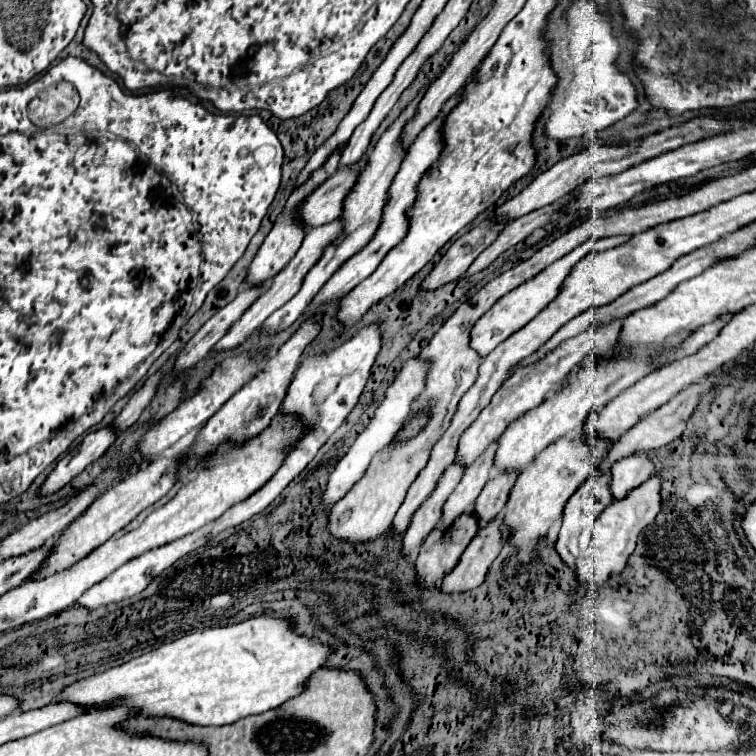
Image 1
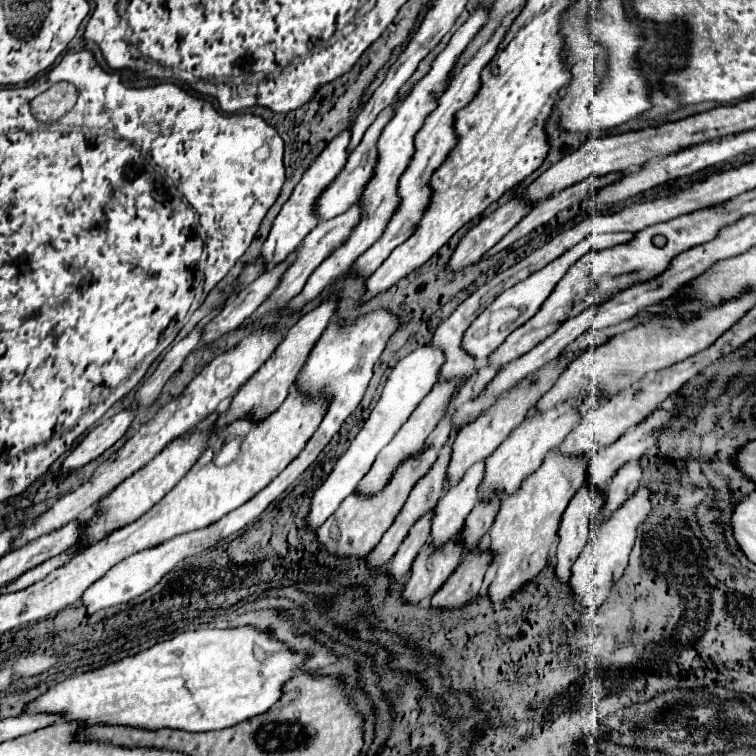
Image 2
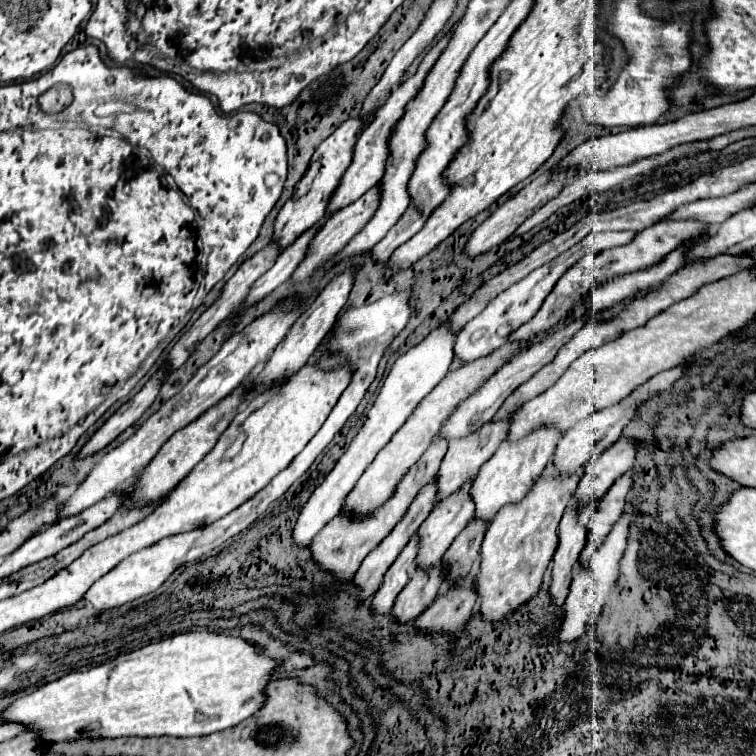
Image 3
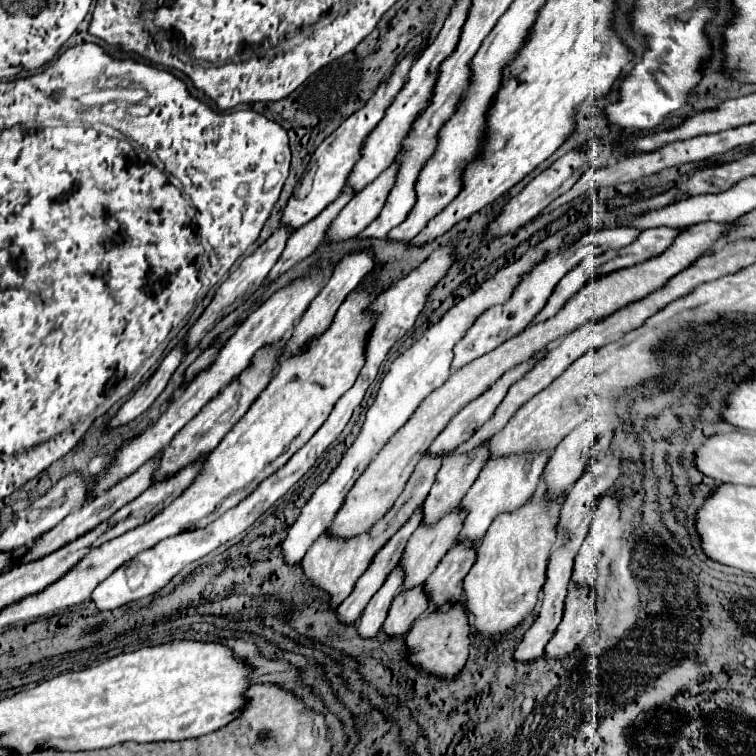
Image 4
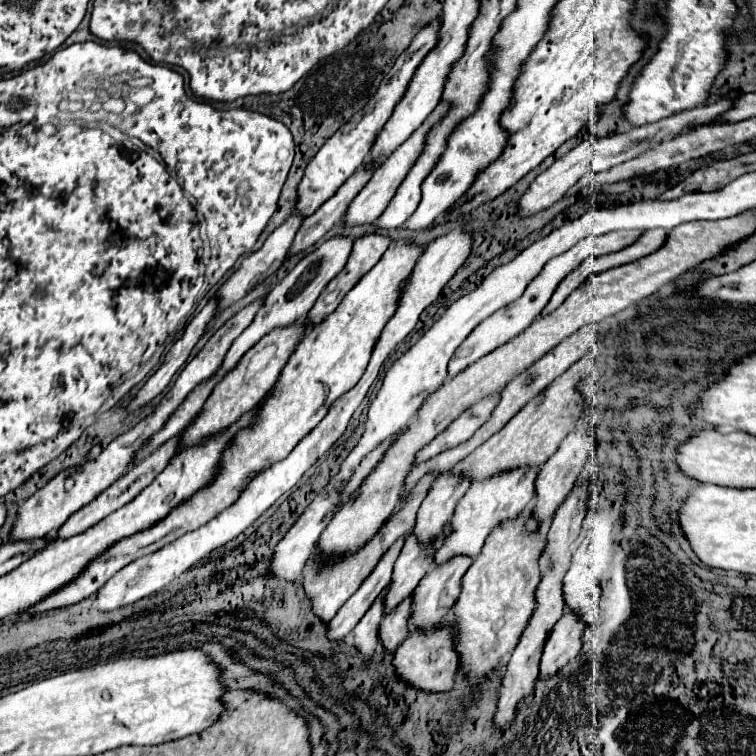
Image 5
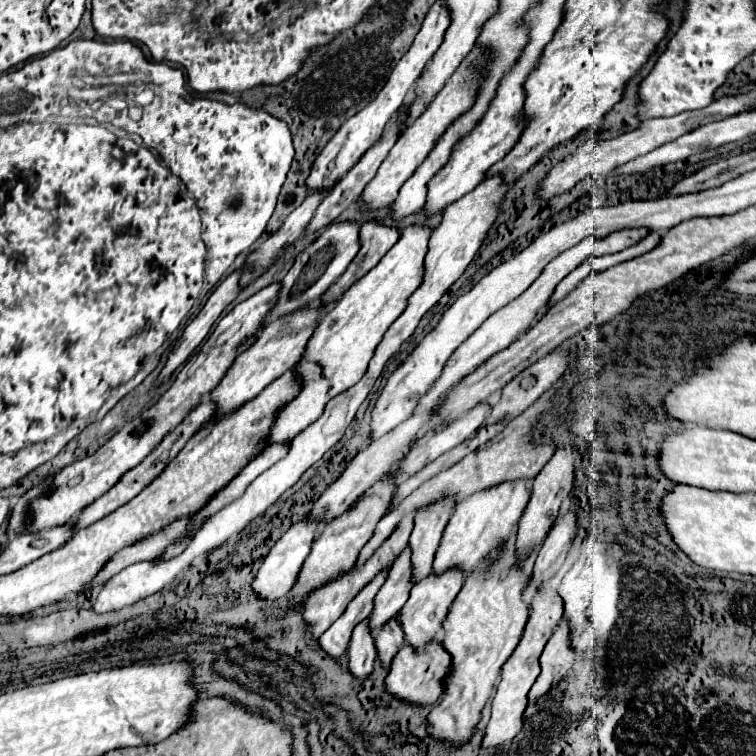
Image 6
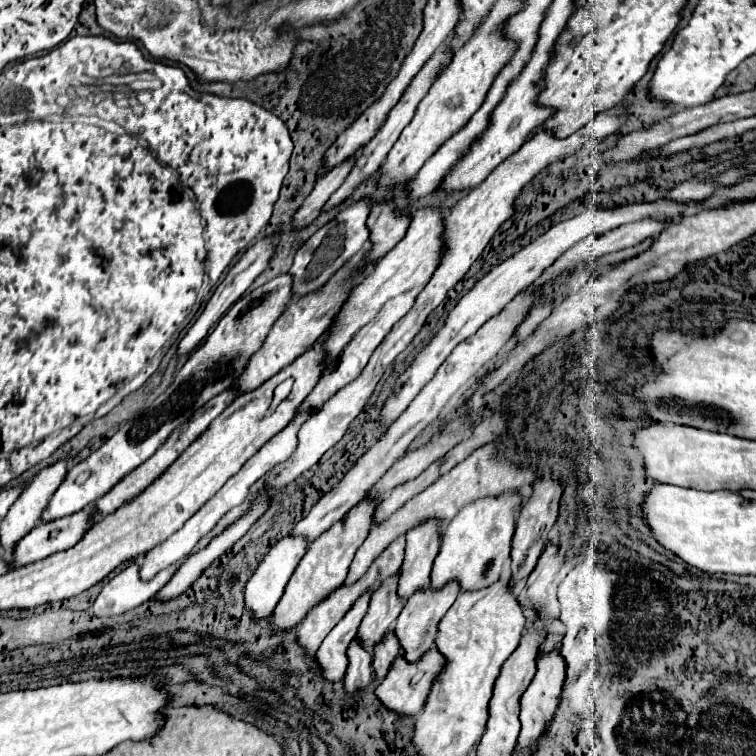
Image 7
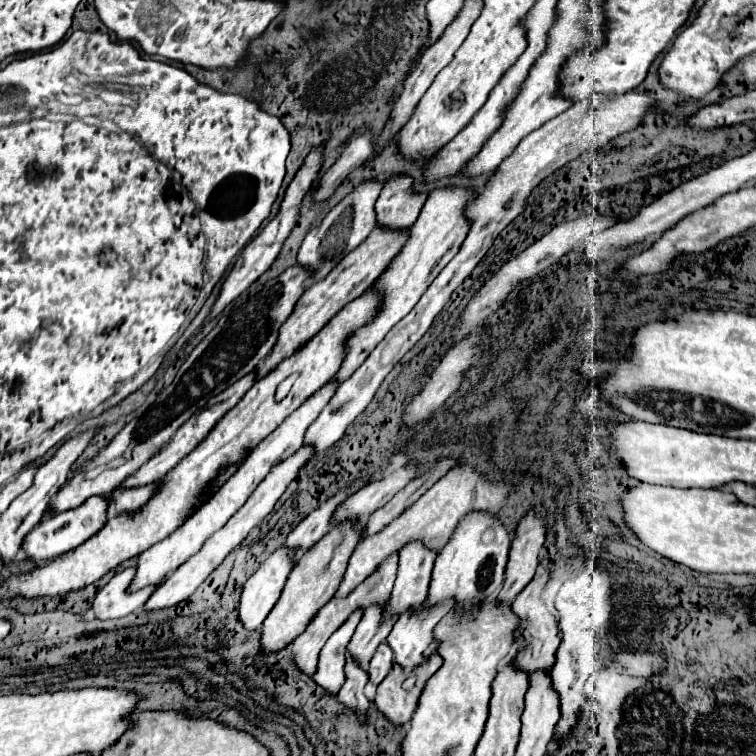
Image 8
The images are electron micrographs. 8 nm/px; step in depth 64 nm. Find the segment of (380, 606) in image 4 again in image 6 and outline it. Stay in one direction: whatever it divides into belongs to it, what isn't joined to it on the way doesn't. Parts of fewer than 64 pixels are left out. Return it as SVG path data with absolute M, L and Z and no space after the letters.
M360 622L354 628L350 646L348 646L348 668L350 674L356 680L368 678L376 660L376 648L372 636L368 636L368 628L364 628L364 622Z

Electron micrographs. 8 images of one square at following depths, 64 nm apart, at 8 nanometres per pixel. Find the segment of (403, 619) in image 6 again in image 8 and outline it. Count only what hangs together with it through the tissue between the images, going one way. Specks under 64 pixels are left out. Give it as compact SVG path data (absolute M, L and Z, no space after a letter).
M448 604L444 608L436 608L432 616L424 616L424 608L416 612L416 616L404 616L404 620L396 620L392 632L388 634L388 646L394 652L394 664L402 666L404 672L422 664L422 652L432 642L434 626L448 614Z

